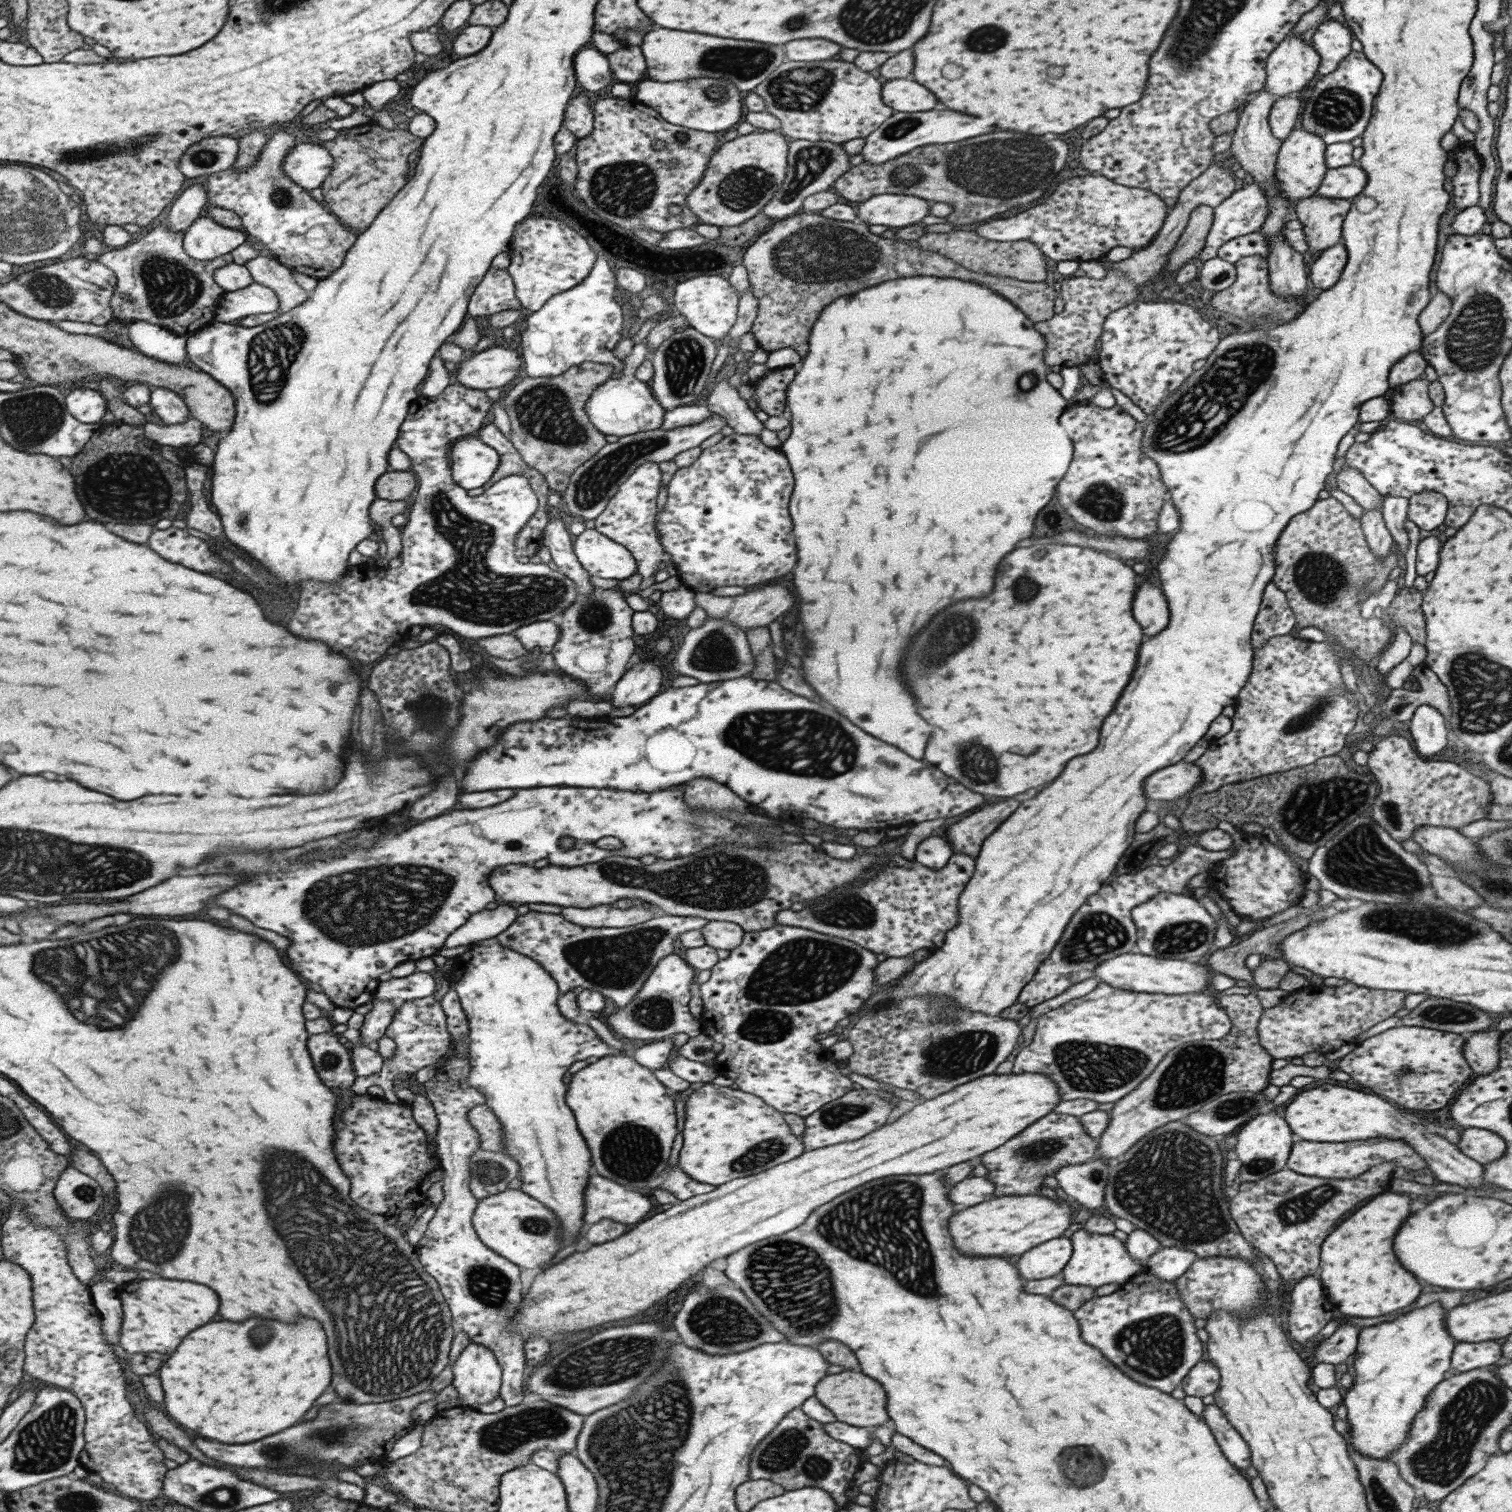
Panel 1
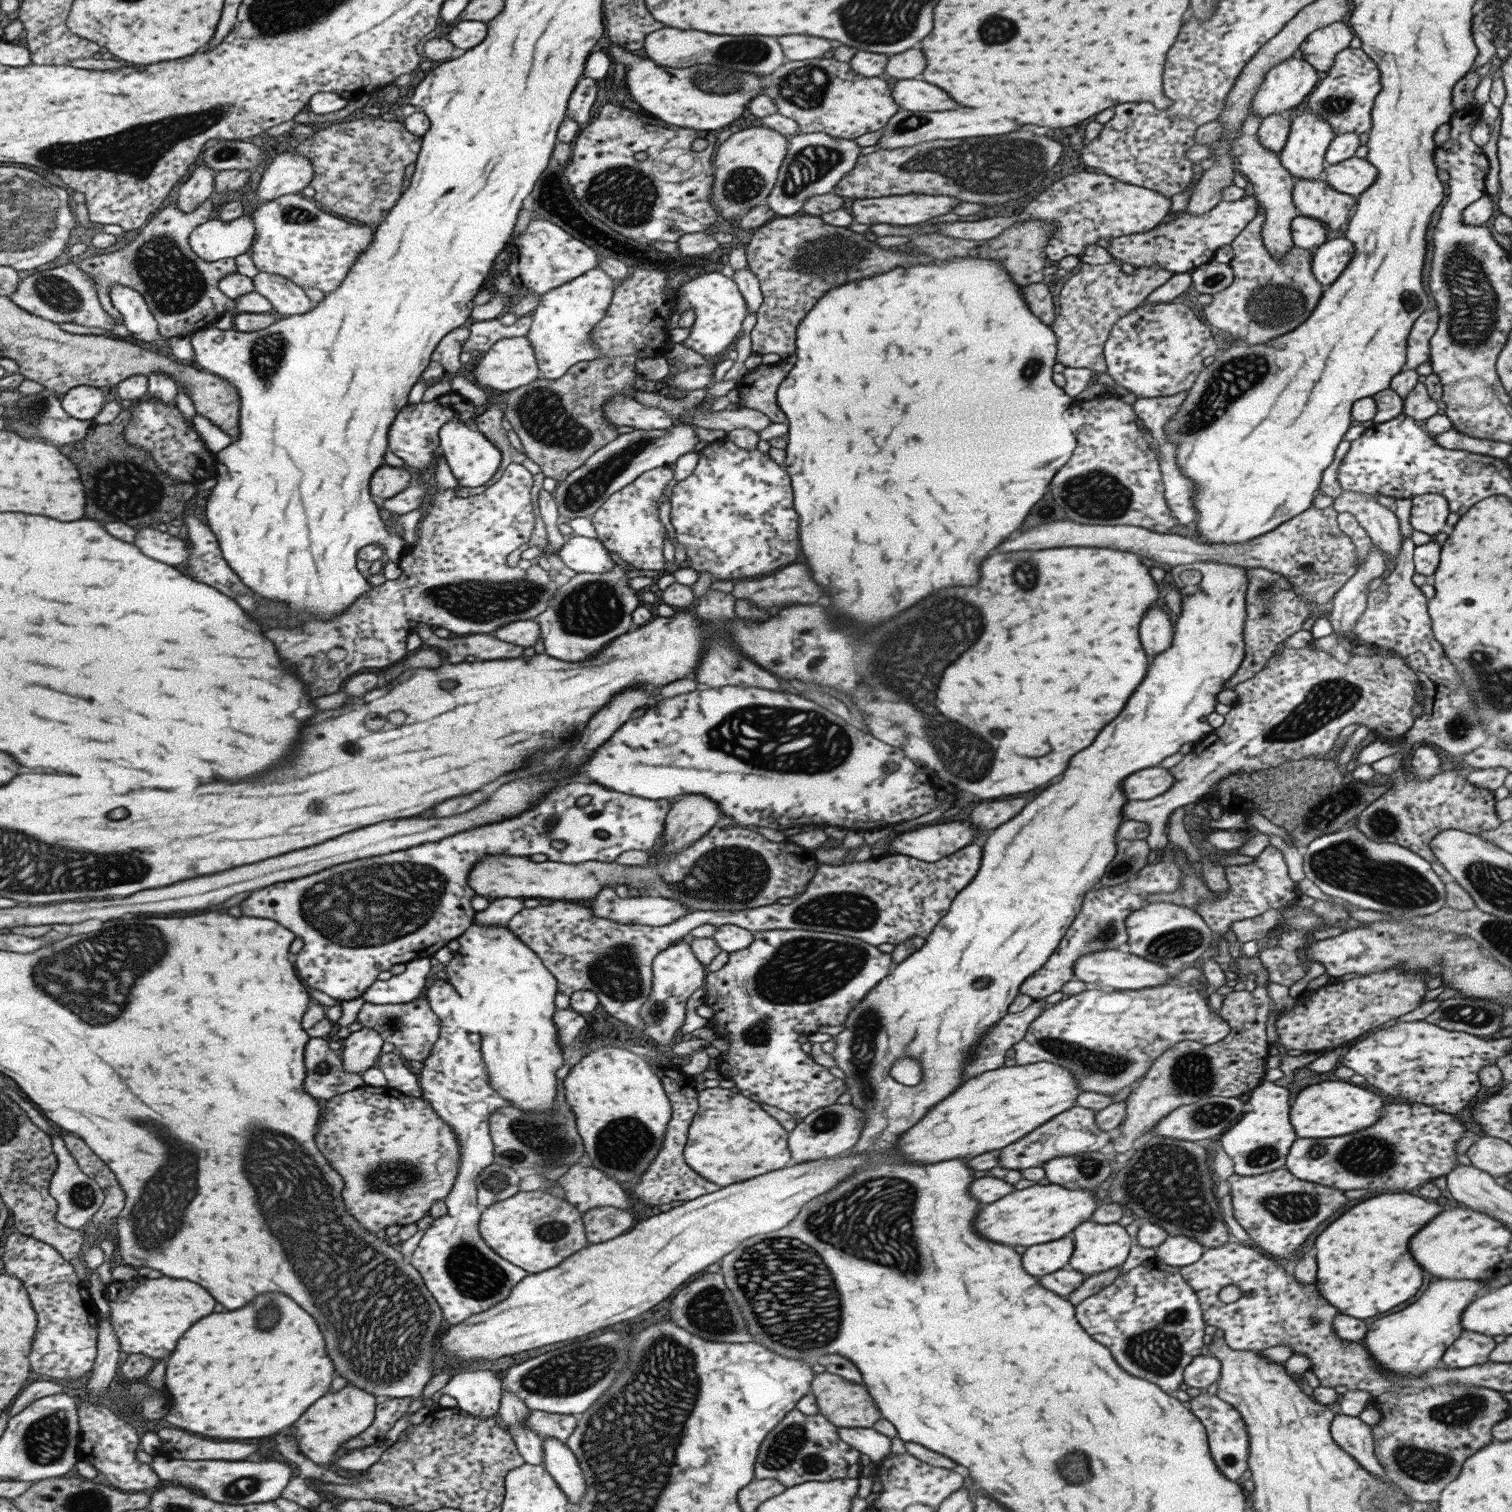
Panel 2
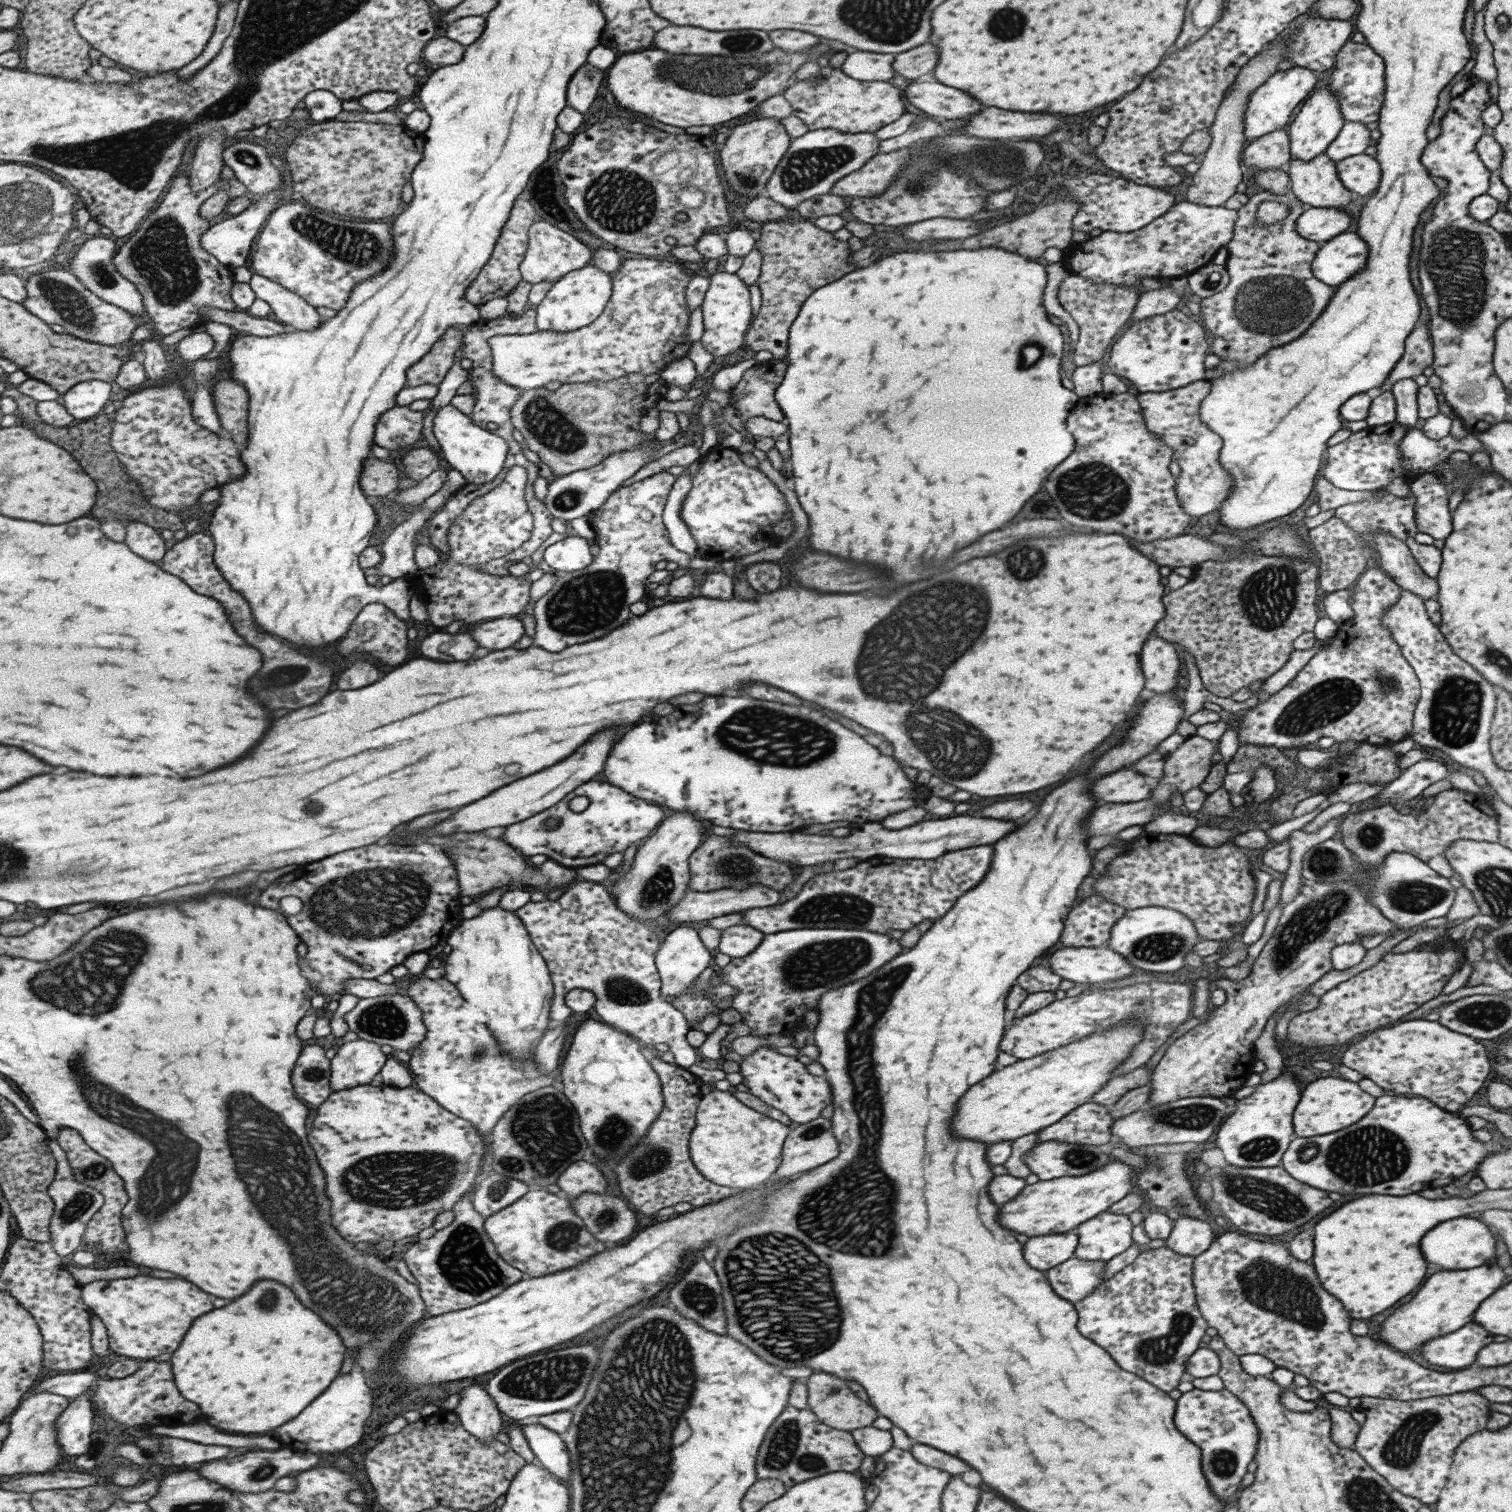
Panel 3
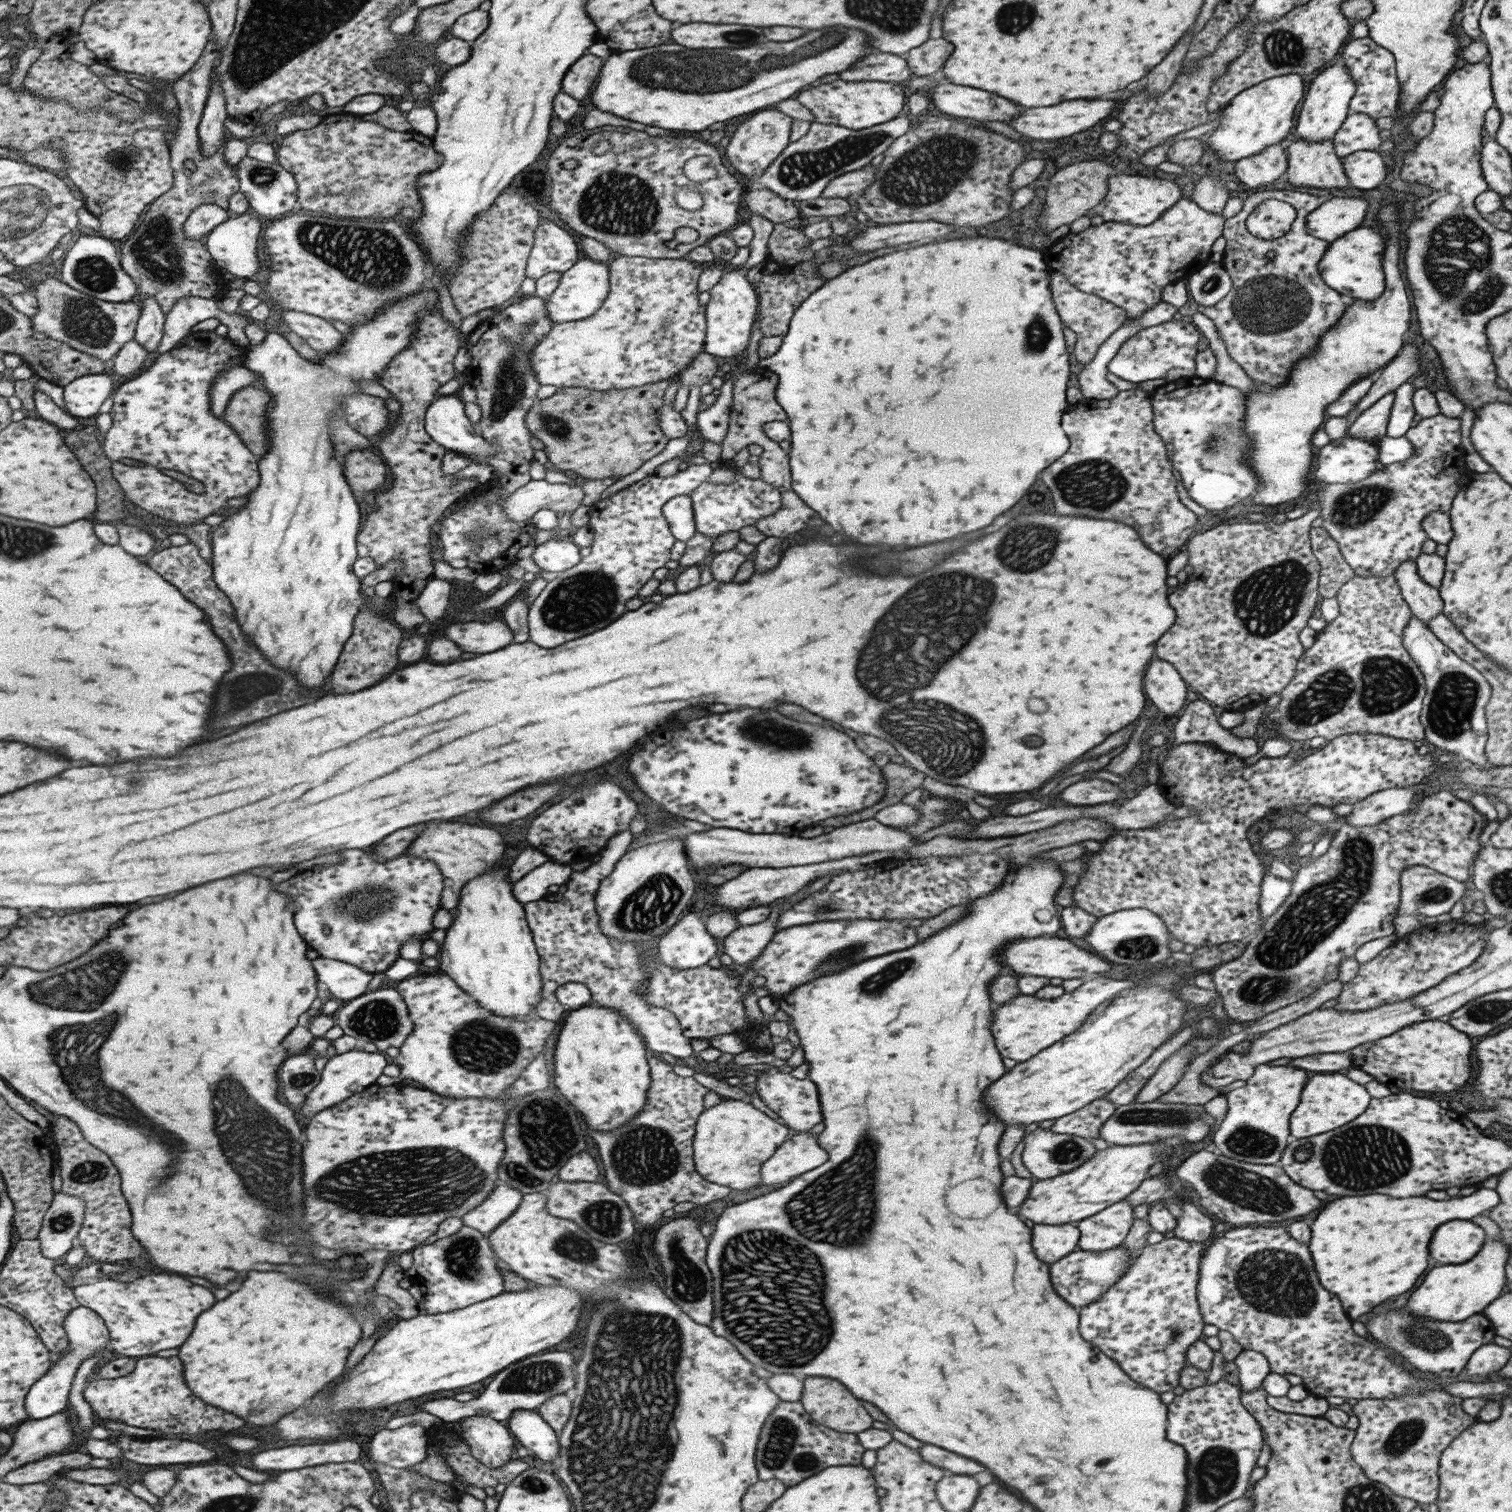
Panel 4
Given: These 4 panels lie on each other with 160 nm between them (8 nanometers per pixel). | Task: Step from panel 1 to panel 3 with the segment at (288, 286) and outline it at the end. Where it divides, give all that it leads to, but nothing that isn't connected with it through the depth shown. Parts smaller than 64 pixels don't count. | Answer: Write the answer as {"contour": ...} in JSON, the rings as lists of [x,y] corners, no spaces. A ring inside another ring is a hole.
{"contour":[[[254,274],[250,284],[256,293],[256,299],[268,302],[278,321],[290,324],[296,330],[309,332],[324,322],[315,306],[297,293],[271,281],[269,277]]]}

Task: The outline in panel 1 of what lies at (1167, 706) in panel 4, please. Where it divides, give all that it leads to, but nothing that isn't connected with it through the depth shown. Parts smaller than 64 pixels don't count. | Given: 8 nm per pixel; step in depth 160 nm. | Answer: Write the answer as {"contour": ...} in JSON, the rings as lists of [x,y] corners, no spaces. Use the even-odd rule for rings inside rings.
{"contour":[[[1141,582],[1139,590],[1133,598],[1133,618],[1141,626],[1143,636],[1155,636],[1167,626],[1167,603],[1163,591],[1157,587],[1153,588],[1149,582]]]}

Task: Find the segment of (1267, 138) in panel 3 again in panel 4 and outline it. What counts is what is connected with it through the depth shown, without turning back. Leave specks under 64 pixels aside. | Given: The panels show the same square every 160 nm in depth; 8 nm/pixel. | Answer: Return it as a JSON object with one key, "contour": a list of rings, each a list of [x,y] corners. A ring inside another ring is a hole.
{"contour":[[[1279,143],[1266,146],[1259,154],[1236,160],[1233,164],[1233,176],[1247,188],[1271,184],[1283,172],[1286,172],[1286,151]]]}

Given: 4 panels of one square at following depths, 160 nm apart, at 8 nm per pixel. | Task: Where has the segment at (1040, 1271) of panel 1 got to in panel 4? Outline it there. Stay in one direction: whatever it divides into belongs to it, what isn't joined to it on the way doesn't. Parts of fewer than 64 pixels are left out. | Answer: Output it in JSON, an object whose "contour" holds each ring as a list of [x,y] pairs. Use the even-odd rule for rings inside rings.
{"contour":[[[1037,1224],[1031,1229],[1031,1249],[1044,1263],[1051,1264],[1073,1252],[1079,1238],[1078,1228],[1072,1224]]]}

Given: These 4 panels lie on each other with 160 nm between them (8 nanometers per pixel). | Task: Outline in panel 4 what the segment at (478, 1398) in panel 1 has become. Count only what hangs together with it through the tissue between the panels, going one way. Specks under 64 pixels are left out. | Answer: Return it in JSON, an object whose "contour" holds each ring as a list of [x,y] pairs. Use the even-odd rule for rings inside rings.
{"contour":[[[469,1416],[458,1424],[462,1438],[471,1447],[471,1453],[489,1468],[504,1466],[513,1450],[513,1438],[505,1426],[492,1417]]]}

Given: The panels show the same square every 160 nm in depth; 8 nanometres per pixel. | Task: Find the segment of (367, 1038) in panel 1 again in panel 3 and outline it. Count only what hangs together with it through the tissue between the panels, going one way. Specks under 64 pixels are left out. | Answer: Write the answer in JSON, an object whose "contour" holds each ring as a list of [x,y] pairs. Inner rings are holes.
{"contour":[[[362,1038],[341,1045],[332,1058],[332,1090],[372,1084],[390,1055],[383,1054],[380,1044]]]}

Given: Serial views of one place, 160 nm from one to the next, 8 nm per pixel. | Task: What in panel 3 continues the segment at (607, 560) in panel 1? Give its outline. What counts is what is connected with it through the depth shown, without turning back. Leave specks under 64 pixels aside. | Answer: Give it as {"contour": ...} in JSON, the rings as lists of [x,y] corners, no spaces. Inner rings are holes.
{"contour":[[[567,536],[547,546],[542,553],[543,562],[557,574],[585,568],[591,559],[588,542],[575,536]]]}

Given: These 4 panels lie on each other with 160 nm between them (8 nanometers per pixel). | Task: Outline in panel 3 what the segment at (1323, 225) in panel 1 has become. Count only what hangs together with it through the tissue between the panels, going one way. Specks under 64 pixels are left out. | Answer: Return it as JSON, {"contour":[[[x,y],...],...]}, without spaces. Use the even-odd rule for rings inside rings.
{"contour":[[[1324,152],[1308,161],[1291,158],[1286,164],[1285,171],[1289,177],[1287,186],[1289,192],[1307,207],[1343,210],[1353,198],[1352,192],[1341,184],[1337,176],[1336,163]]]}

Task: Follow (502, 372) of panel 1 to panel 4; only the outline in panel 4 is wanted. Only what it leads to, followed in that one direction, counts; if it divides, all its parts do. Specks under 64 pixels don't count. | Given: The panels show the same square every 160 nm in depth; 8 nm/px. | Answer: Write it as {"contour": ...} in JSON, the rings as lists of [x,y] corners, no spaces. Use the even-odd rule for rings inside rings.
{"contour":[[[616,256],[608,265],[608,284],[609,292],[601,306],[593,312],[591,316],[581,320],[572,320],[571,322],[562,322],[553,324],[550,331],[537,343],[536,348],[529,355],[529,366],[536,374],[537,382],[542,384],[551,384],[556,388],[577,387],[588,388],[589,390],[623,390],[632,386],[643,386],[645,384],[668,380],[672,376],[679,374],[689,363],[693,363],[695,357],[702,352],[704,336],[706,333],[705,309],[697,301],[697,280],[702,273],[697,263],[690,262],[687,258],[667,259],[667,258],[642,258]]]}

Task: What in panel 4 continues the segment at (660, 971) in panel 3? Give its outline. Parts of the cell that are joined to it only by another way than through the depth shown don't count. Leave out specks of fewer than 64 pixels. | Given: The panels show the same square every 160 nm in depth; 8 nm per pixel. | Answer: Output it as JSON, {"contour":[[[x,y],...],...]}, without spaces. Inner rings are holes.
{"contour":[[[688,908],[680,919],[657,941],[656,961],[667,968],[699,968],[715,956],[715,938],[705,928],[705,918]]]}

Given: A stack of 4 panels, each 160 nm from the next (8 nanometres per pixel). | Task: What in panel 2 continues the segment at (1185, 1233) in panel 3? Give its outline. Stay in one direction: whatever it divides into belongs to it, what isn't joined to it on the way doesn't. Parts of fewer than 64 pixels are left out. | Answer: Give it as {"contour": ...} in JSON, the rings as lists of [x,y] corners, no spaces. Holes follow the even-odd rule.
{"contour":[[[1167,1235],[1165,1241],[1154,1249],[1154,1256],[1169,1266],[1181,1268],[1197,1262],[1203,1251],[1203,1246],[1193,1238]]]}

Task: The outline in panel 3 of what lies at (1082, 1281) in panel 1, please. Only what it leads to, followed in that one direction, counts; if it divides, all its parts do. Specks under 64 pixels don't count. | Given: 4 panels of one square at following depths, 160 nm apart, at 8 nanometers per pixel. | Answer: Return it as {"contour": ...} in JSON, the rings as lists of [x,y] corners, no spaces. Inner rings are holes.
{"contour":[[[1101,1212],[1073,1229],[1078,1236],[1074,1256],[1107,1262],[1132,1244],[1131,1228],[1127,1215]]]}

